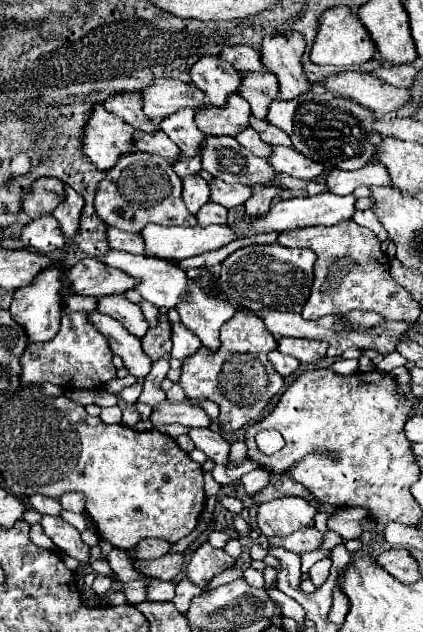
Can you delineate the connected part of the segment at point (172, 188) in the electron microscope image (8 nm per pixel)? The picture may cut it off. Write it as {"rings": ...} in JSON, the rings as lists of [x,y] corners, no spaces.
{"rings":[[[134,152],[120,158],[114,170],[106,172],[106,178],[96,190],[96,214],[98,218],[114,228],[140,234],[146,224],[162,226],[196,226],[196,216],[190,214],[182,200],[182,182],[174,174],[172,164],[164,158],[154,158],[146,152]]]}

